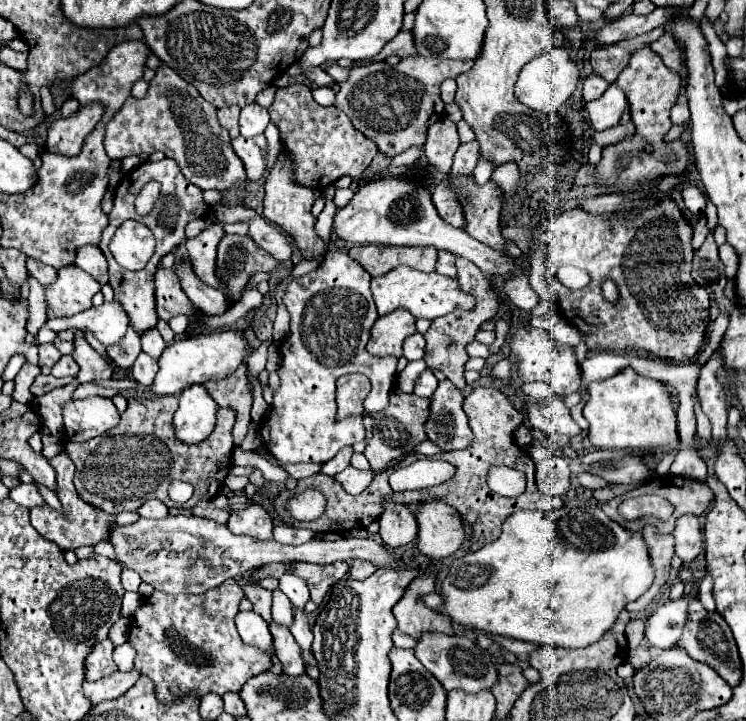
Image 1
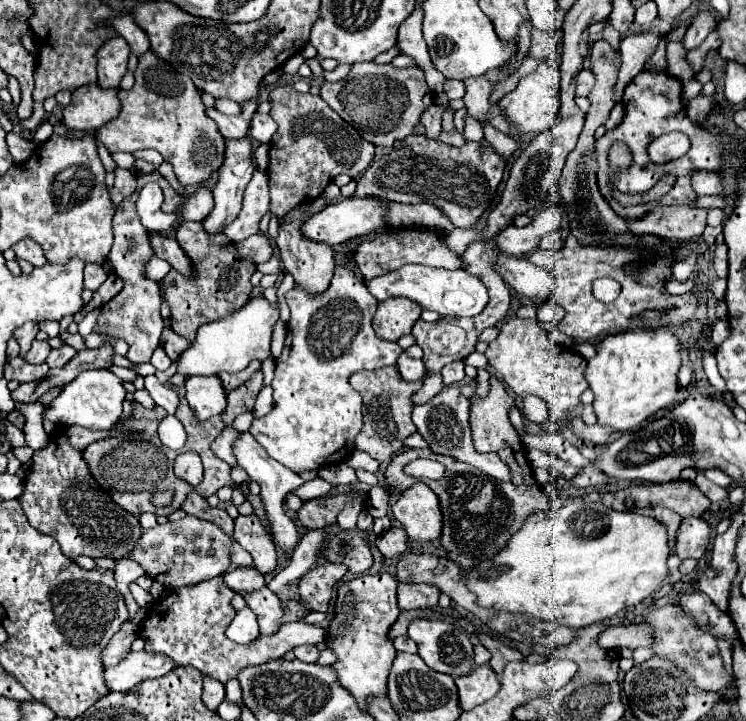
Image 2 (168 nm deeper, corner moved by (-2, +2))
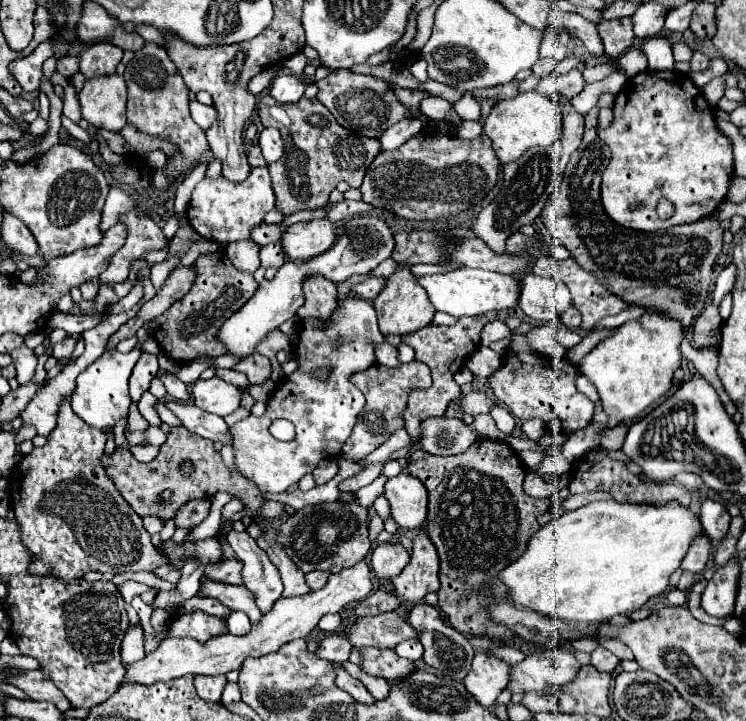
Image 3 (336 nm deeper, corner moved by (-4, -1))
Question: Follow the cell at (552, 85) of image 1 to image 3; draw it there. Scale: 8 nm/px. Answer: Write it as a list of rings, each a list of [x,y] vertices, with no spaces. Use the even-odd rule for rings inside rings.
[[[537,90],[521,92],[513,100],[497,102],[485,118],[483,128],[485,134],[493,140],[493,150],[499,160],[503,164],[509,164],[517,160],[525,150],[533,146],[549,146],[561,136],[561,108],[553,98]]]

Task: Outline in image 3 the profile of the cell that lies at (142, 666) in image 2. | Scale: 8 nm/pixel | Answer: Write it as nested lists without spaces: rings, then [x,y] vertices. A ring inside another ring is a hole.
[[[361,562],[353,568],[341,570],[337,574],[331,574],[327,584],[319,590],[307,592],[303,596],[291,596],[291,598],[281,598],[273,604],[273,608],[263,614],[261,624],[253,626],[249,636],[233,636],[233,634],[223,634],[213,640],[209,640],[205,646],[197,644],[195,640],[189,638],[163,638],[159,648],[151,654],[147,654],[143,660],[133,662],[125,670],[125,682],[129,684],[143,684],[151,686],[157,682],[173,680],[185,674],[227,674],[231,670],[239,670],[245,658],[259,658],[269,652],[277,652],[283,644],[307,636],[317,622],[321,620],[323,614],[327,612],[339,612],[351,602],[359,602],[371,592],[371,570],[367,562]]]

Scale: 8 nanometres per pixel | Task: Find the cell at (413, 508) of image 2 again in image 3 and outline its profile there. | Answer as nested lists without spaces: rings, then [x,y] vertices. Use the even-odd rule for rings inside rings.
[[[401,472],[395,478],[389,478],[385,484],[385,496],[391,506],[395,522],[405,530],[421,530],[427,520],[427,492],[421,480]]]

